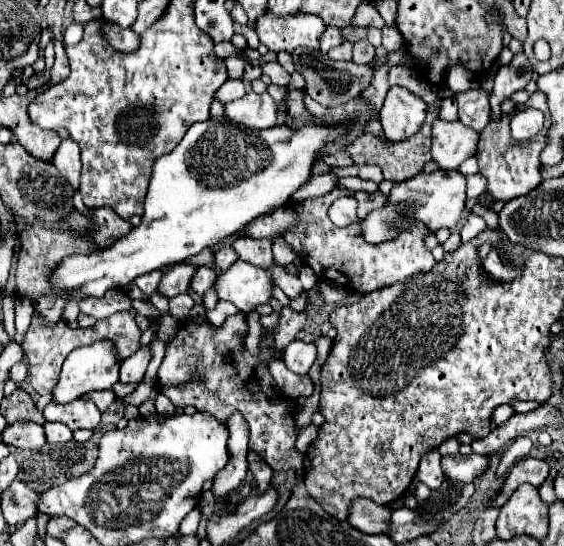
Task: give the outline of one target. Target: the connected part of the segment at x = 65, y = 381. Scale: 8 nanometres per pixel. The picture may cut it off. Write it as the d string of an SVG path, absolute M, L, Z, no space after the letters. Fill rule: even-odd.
M95 342L91 346L83 346L73 350L65 364L63 364L63 372L59 378L59 386L55 386L53 394L53 402L59 404L67 404L73 400L79 400L81 396L95 392L95 390L109 390L117 380L119 380L119 366L121 366L121 358L115 354L115 346L111 342Z

